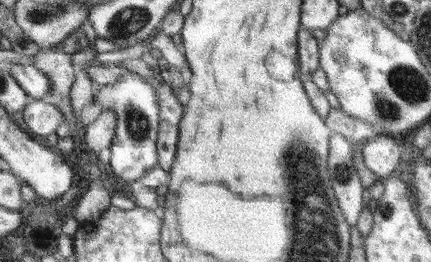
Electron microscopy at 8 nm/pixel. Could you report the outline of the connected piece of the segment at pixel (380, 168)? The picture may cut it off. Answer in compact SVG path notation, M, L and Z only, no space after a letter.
M379 134L371 142L364 142L358 148L365 159L365 166L379 180L387 179L400 166L402 142L395 137Z

